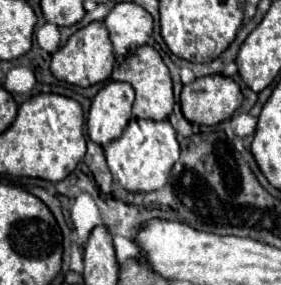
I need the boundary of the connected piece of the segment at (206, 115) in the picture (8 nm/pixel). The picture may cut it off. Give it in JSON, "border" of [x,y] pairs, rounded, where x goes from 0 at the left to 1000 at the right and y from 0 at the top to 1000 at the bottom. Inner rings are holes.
{"border":[[[786,260],[701,274],[644,323],[644,386],[680,435],[779,435],[822,414],[858,358],[851,302]]]}

